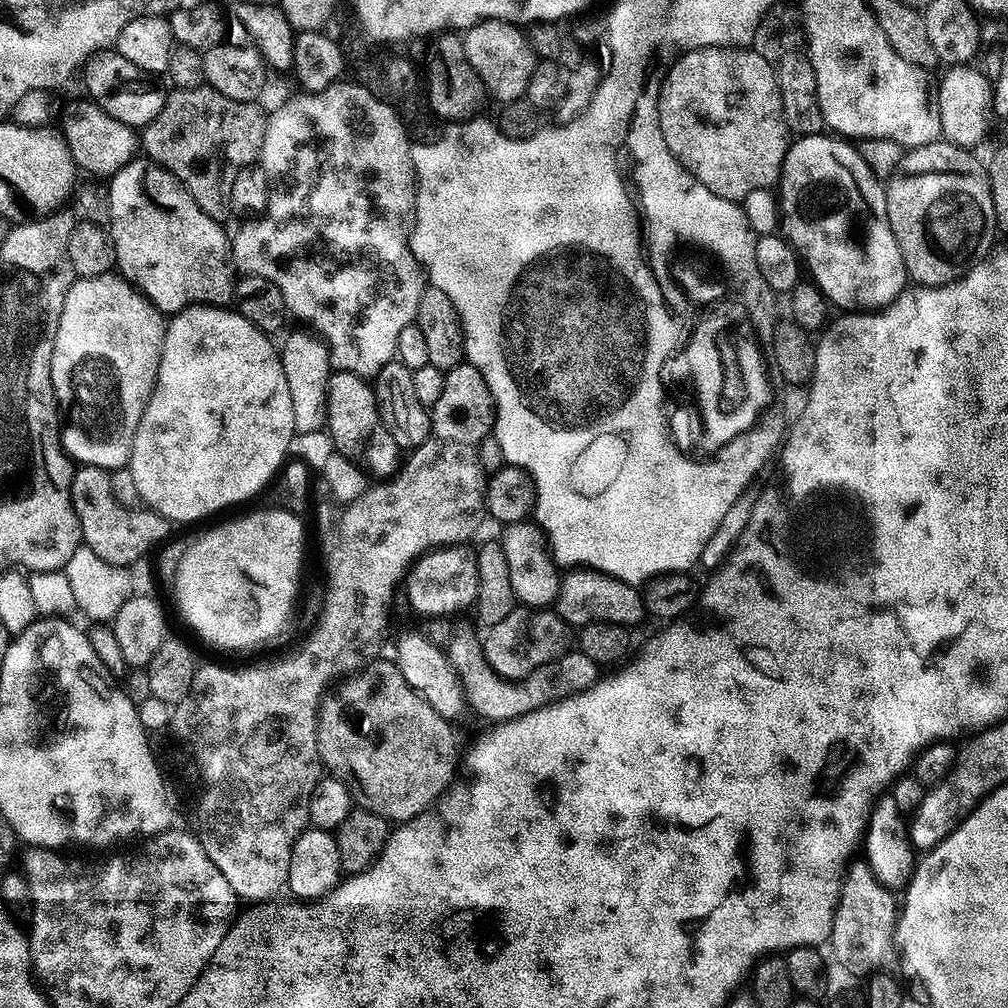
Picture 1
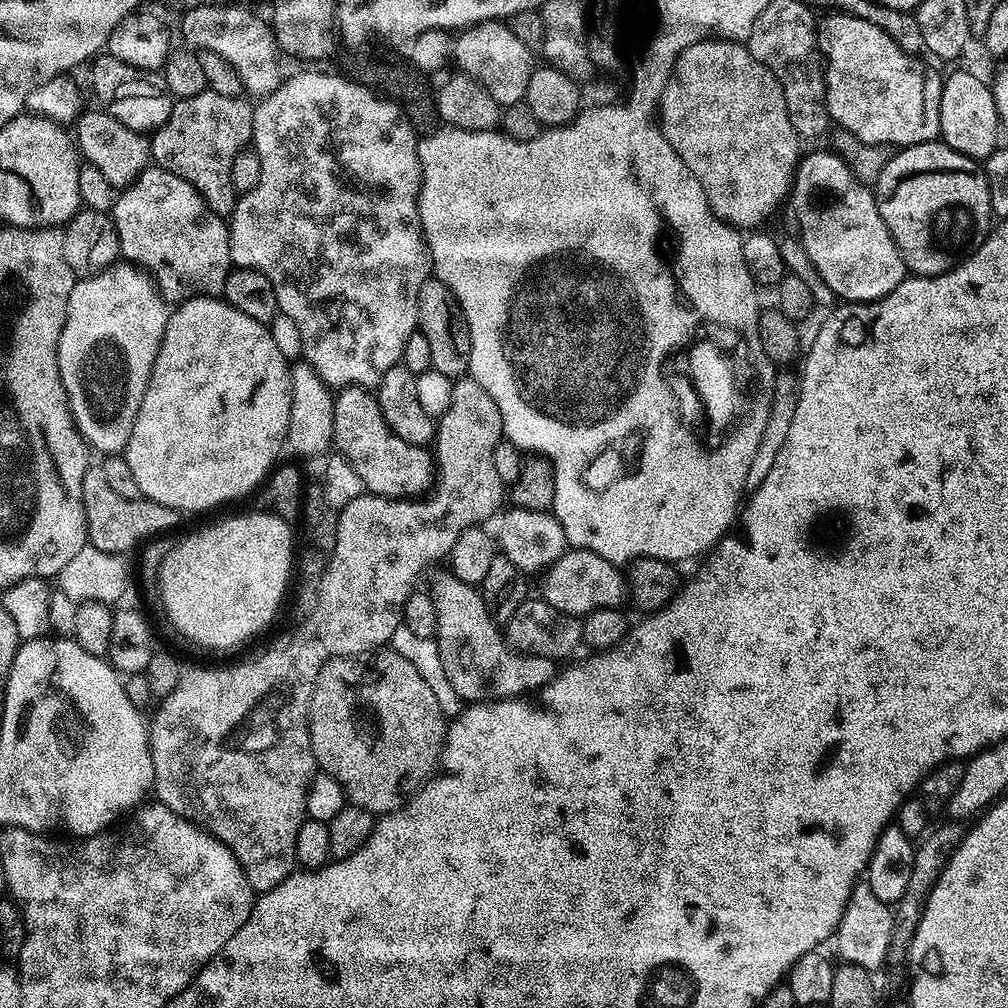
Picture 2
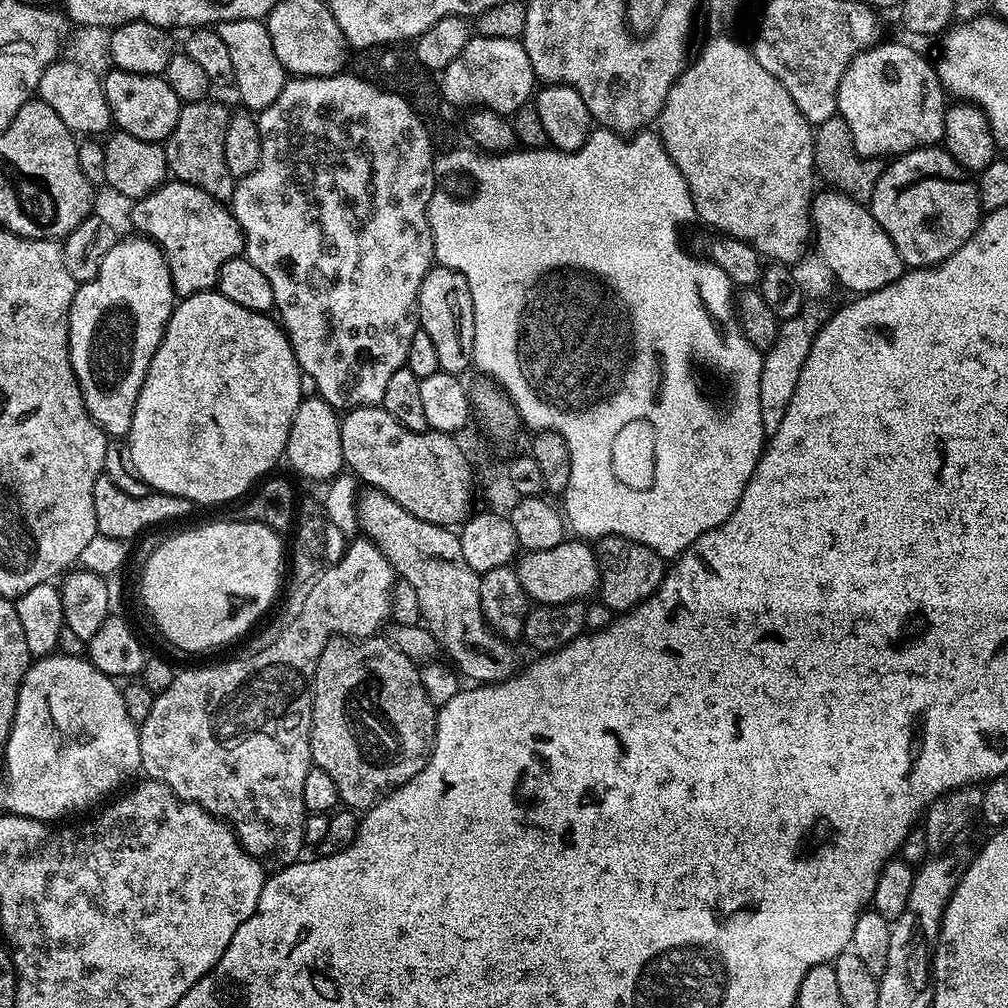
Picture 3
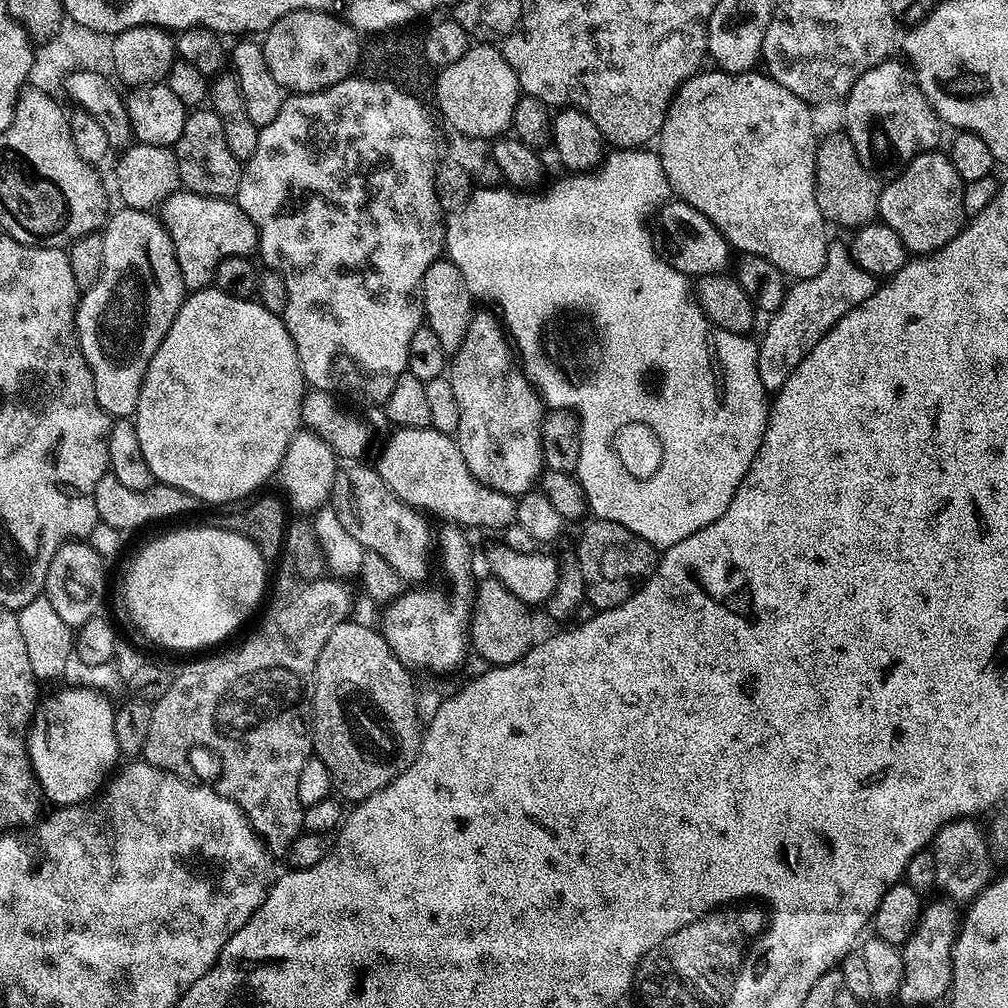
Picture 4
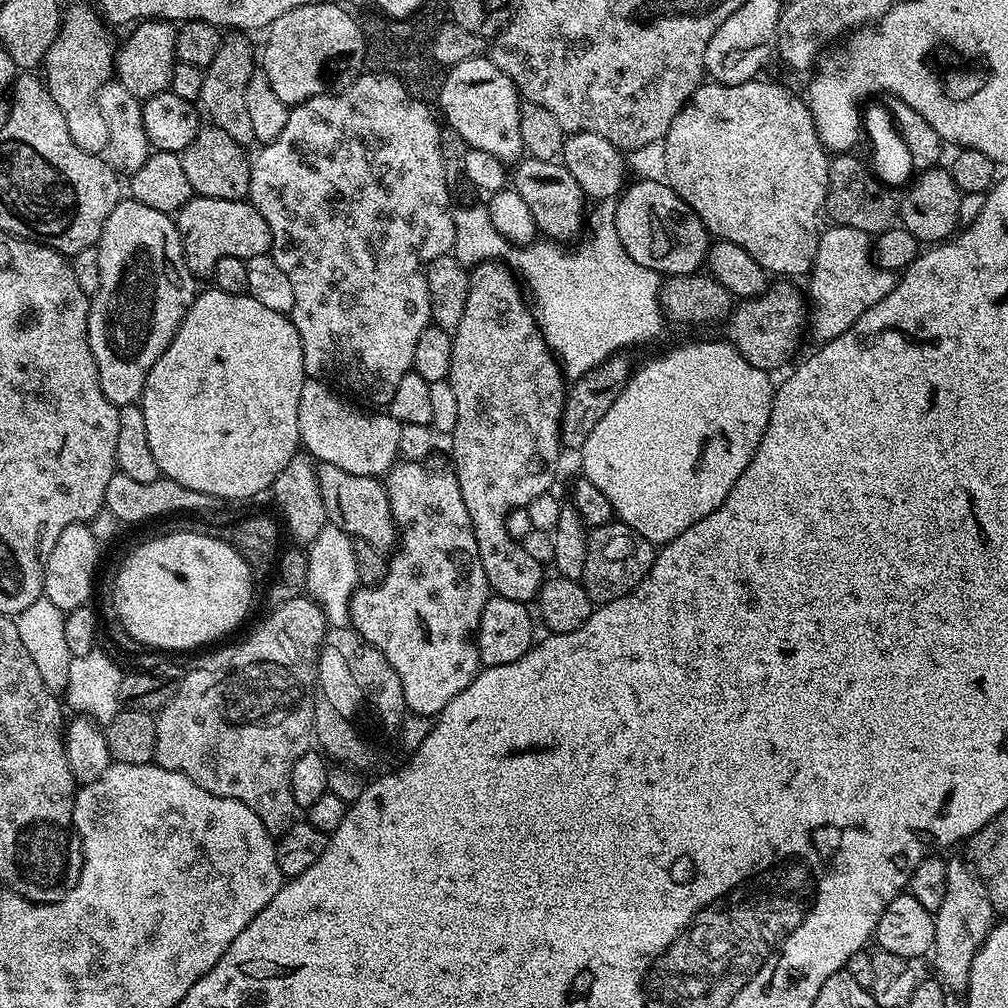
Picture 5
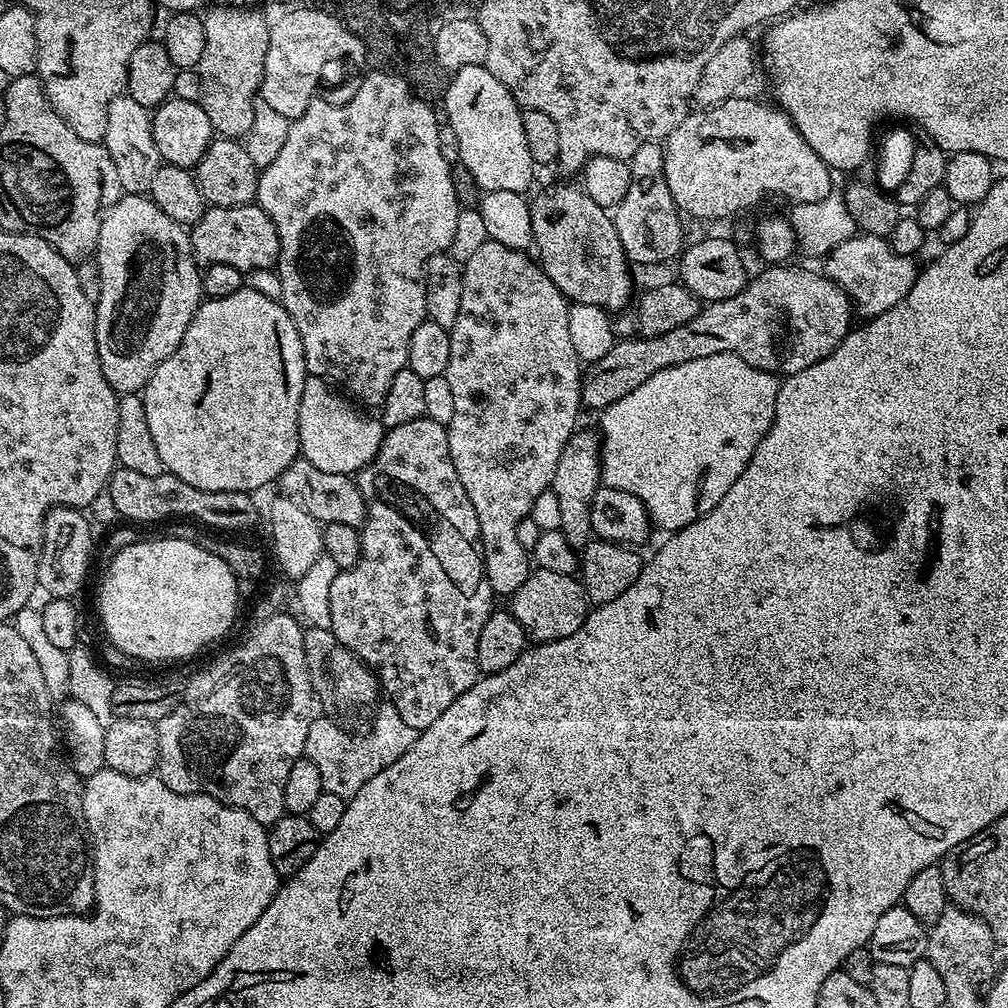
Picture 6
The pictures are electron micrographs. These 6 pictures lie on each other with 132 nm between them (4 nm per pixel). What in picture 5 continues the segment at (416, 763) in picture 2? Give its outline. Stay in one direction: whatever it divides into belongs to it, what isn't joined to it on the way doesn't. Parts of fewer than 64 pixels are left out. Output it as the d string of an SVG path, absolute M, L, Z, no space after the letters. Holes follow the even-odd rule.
M350 626L325 631L317 657L313 700L313 735L319 749L338 761L335 763L352 770L370 767L380 748L394 740L406 717L402 686L394 666L377 648L369 648Z

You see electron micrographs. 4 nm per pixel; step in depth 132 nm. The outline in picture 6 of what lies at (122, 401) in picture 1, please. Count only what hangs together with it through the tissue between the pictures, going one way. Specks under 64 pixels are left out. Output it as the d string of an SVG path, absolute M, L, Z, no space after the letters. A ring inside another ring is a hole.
M124 194L114 207L104 214L102 230L94 253L100 267L100 301L96 304L96 341L102 374L118 394L140 394L150 382L154 370L182 342L194 314L200 309L204 288L200 284L201 265L192 255L192 242L185 225L174 222L158 210L144 194Z

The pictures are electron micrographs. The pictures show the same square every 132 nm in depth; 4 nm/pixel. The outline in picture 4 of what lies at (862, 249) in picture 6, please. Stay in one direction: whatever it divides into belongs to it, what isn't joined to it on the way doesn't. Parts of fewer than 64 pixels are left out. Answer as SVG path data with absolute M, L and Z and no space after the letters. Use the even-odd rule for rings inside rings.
M836 240L828 245L826 262L814 278L795 281L788 290L782 306L767 317L764 337L759 337L758 378L762 378L765 393L774 394L786 382L790 374L818 346L818 342L854 306L866 302L876 292L877 279L862 270L852 260L844 245Z

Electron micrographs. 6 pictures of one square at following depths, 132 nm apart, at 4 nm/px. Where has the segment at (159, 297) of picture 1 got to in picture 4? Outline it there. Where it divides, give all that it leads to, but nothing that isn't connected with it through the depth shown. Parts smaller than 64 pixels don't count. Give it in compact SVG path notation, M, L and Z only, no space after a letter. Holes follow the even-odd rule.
M181 190L164 200L158 215L174 242L178 270L182 274L185 289L188 290L209 287L215 281L216 267L222 258L251 257L260 247L260 235L256 232L254 222L250 222L235 199L219 200Z

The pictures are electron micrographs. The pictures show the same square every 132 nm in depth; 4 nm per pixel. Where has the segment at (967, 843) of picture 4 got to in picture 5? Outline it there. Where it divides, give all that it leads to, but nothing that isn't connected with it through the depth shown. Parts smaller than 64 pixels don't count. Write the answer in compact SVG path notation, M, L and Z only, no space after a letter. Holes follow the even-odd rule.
M949 859L946 866L946 894L942 897L942 906L938 906L934 914L936 929L934 930L934 955L931 957L932 964L936 967L935 975L952 994L967 993L974 954L980 952L988 931L994 923L994 909L986 886L980 881L971 864L963 859L960 860Z

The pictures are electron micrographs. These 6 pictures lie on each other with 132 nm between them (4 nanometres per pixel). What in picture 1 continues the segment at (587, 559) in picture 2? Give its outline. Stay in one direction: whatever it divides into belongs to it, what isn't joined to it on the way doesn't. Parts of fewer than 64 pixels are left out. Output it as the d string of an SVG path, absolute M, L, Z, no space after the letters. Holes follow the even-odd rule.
M572 570L561 579L560 592L556 595L555 611L560 613L565 624L583 629L592 623L614 623L625 626L640 624L646 620L644 598L639 587L623 584L611 576L595 571Z

